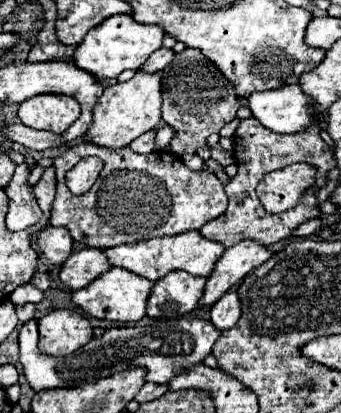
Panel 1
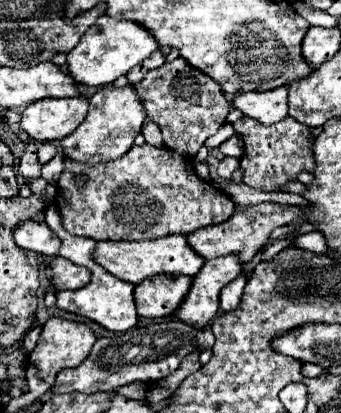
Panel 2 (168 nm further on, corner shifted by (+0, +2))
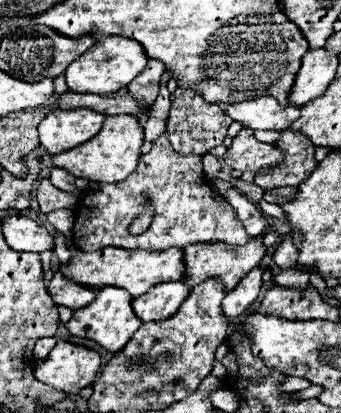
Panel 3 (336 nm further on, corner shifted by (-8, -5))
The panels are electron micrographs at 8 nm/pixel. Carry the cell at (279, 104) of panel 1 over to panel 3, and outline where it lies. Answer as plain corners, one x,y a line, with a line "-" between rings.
254,97
248,101
230,103
224,107
224,113
234,121
242,123
244,127
276,129
276,131
288,129
300,117
298,107
292,107
292,105
282,107
272,97

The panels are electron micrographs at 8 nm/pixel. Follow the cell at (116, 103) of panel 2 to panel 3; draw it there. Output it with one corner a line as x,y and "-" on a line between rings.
114,115
114,117
106,117
100,133
94,139
82,143
80,147
74,147
72,151
54,155
52,163
54,167
66,169
74,177
82,177
98,183
116,183
126,179
136,169
142,143
144,143
144,129
138,123
138,119
132,115

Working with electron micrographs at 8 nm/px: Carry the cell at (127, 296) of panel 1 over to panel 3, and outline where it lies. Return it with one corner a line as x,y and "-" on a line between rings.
104,287
104,289
98,291
96,299
88,307
82,307
72,315
72,319
66,325
68,333
72,337
96,341
102,349
106,349
110,353
116,353
128,343
128,339
142,325
142,321
134,315
130,303
132,303
132,297
130,297
128,291
122,291
122,289
116,289
116,287

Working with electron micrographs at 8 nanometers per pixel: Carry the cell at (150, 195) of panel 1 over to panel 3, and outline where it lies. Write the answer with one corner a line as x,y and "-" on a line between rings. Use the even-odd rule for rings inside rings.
160,135
152,149
140,157
138,167
128,179
100,185
100,189
84,191
78,201
72,243
80,251
100,251
108,245
122,249
150,249
164,251
170,247
184,249
192,243
228,243
244,245
252,239
232,205
210,185
202,169
200,155
180,155
174,151
168,135
-
144,195
150,197
156,215
150,229
138,237
130,235
130,223
144,209

